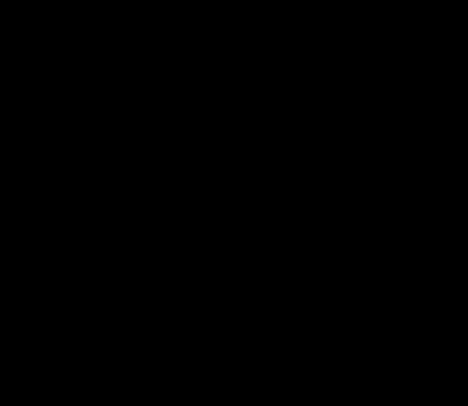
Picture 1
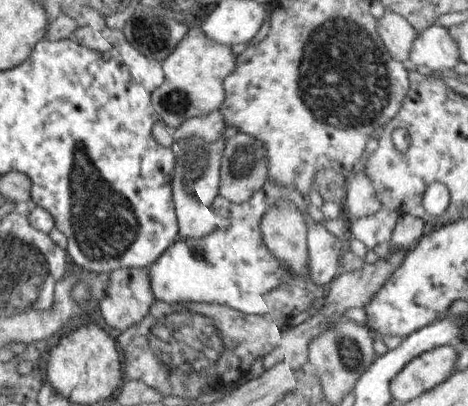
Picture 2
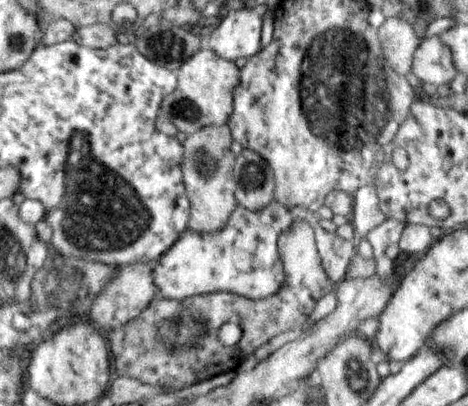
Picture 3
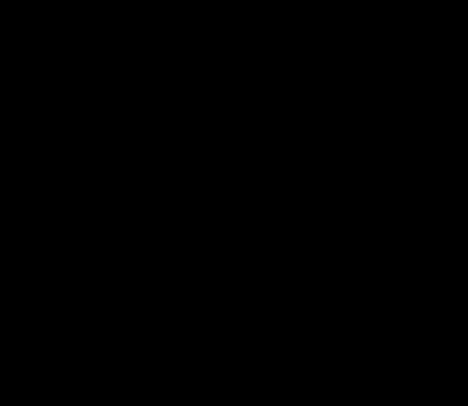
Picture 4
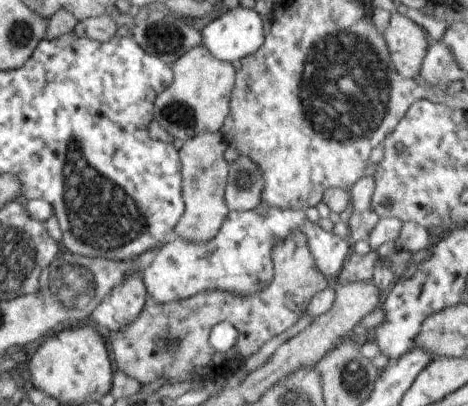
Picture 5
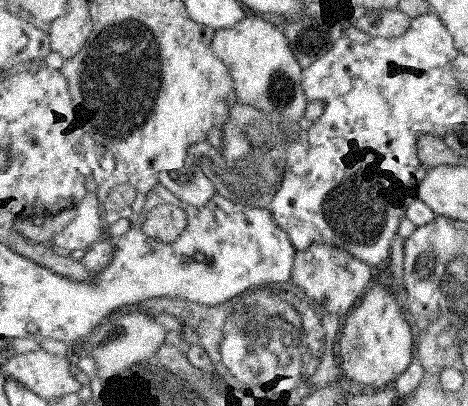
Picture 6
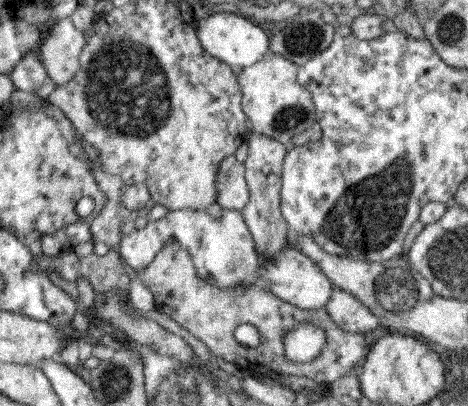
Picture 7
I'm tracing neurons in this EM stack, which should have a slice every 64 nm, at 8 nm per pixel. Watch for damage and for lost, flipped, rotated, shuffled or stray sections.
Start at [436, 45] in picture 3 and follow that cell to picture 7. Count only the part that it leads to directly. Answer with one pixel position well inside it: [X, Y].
[29, 75]

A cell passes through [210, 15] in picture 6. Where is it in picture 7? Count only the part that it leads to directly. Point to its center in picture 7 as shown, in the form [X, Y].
[230, 39]

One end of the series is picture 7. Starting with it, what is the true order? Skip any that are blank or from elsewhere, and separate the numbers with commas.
7, 5, 3, 2, 6

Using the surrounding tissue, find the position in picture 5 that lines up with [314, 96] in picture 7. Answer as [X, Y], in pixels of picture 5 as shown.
[152, 96]

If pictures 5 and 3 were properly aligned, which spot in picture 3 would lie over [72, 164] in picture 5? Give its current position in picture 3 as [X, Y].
[75, 161]

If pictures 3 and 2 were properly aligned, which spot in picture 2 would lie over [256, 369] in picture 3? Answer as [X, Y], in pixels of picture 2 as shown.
[260, 380]

